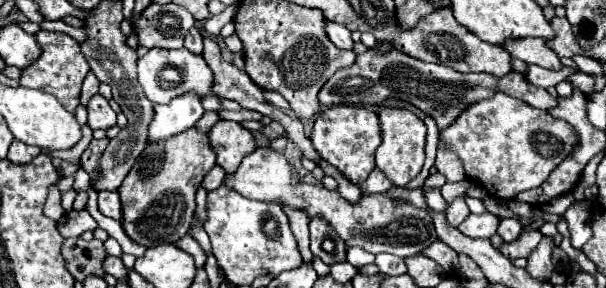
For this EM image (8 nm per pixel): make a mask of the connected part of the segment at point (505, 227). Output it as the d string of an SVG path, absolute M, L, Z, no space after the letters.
M502 219L496 231L504 241L514 241L522 233L522 225L516 219Z

